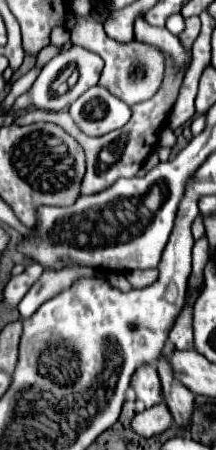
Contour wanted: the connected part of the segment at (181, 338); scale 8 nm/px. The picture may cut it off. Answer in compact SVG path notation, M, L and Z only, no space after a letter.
M183 308L181 316L177 318L171 334L169 334L169 342L179 348L179 350L191 350L193 348L193 326L191 326L191 314L193 308Z

